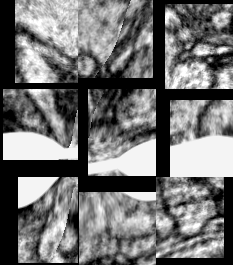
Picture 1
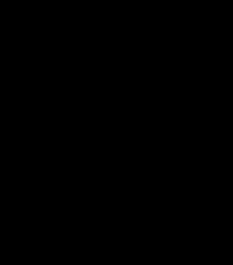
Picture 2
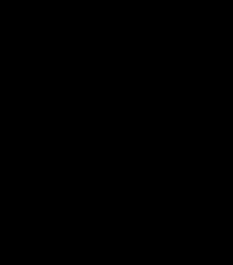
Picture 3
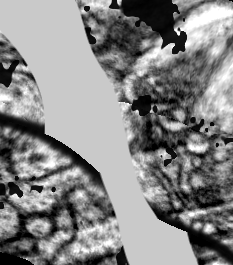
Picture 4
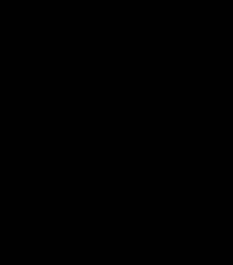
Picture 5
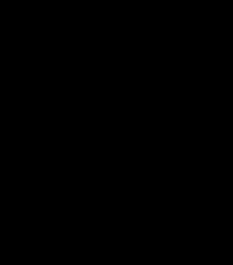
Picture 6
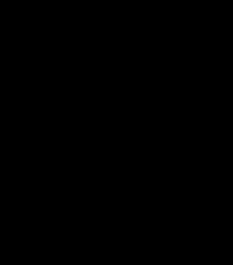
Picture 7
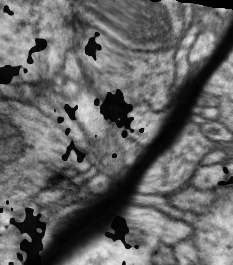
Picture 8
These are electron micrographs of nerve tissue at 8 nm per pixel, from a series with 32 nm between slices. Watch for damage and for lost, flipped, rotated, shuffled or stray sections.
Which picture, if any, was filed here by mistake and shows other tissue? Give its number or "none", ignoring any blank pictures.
none

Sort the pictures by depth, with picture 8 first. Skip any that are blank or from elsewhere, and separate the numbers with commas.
8, 4, 1

